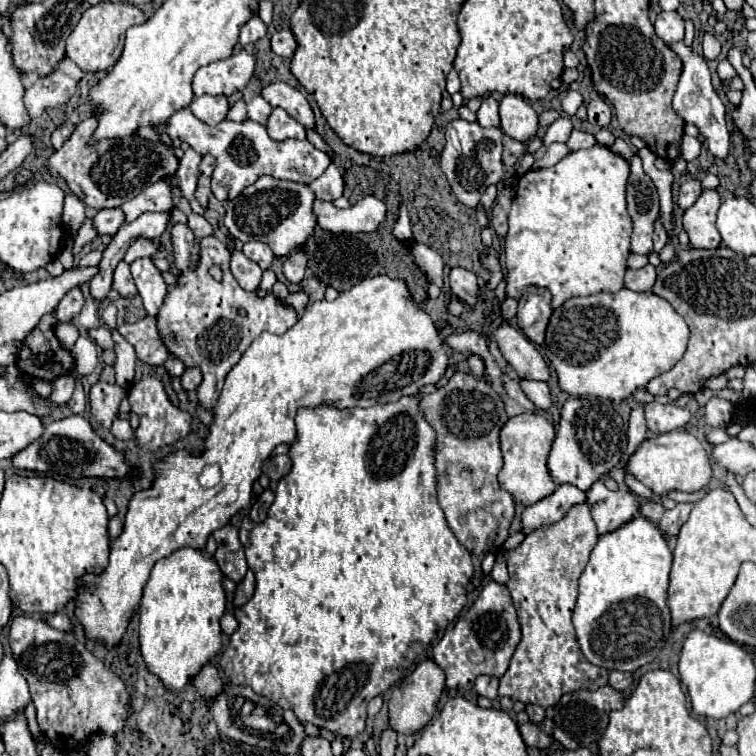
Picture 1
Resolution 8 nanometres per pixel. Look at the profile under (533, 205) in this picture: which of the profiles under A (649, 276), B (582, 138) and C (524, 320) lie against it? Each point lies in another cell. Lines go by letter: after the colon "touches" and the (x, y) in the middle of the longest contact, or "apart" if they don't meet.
A: touches (623, 277)
B: touches (584, 148)
C: touches (540, 287)

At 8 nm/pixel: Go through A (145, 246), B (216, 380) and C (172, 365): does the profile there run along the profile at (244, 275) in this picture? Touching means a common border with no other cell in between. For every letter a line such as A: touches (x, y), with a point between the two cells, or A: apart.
A: apart
B: touches (236, 279)
C: apart

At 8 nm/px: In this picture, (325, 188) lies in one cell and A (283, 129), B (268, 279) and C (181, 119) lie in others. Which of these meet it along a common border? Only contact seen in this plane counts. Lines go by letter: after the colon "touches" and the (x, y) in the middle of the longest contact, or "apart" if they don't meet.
A: apart
B: apart
C: touches (320, 174)

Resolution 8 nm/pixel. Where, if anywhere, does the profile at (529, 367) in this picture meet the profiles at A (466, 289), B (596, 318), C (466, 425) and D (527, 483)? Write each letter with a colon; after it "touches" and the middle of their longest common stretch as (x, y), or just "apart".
A: apart
B: touches (546, 359)
C: apart
D: apart

